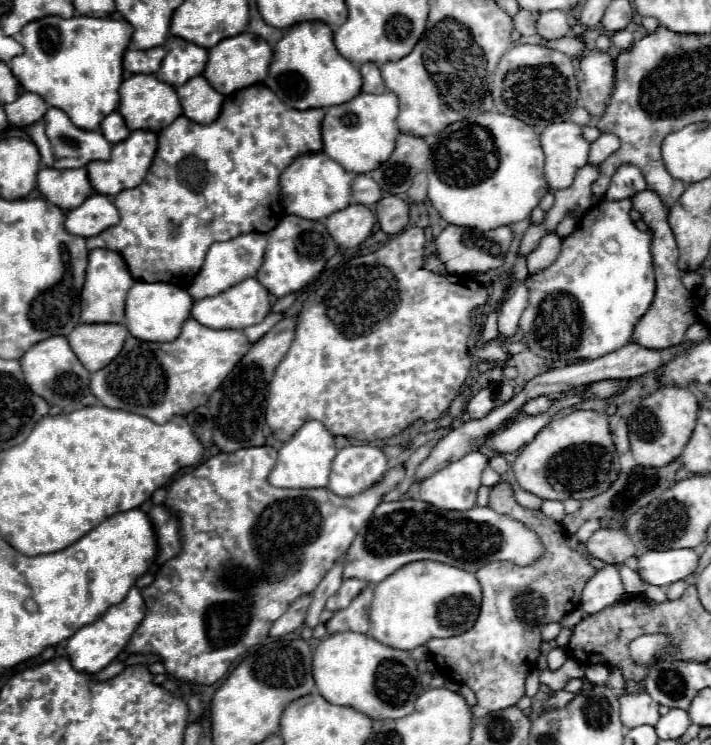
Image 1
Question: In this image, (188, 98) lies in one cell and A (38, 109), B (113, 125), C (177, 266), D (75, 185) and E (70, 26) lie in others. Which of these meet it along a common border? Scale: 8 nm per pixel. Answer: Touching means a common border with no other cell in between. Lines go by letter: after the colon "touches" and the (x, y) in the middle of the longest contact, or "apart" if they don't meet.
A: apart
B: apart
C: touches (205, 123)
D: apart
E: apart

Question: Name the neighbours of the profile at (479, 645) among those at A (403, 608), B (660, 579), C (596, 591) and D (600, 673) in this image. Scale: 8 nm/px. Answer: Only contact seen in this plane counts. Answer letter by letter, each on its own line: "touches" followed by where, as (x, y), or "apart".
A: touches (474, 622)
B: apart
C: touches (584, 587)
D: apart

